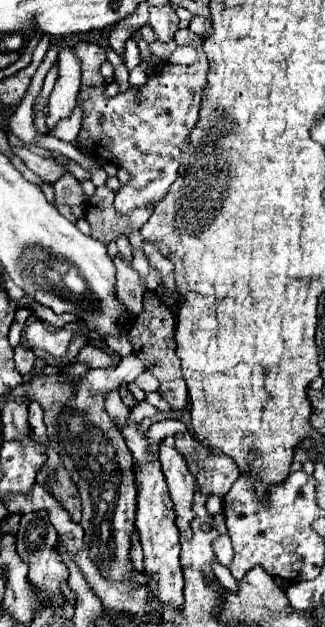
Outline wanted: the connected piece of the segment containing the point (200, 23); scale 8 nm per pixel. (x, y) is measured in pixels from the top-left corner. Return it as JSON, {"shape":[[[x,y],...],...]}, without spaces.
{"shape":[[[194,17],[192,21],[190,21],[190,31],[194,33],[194,35],[198,35],[200,39],[206,39],[206,31],[212,27],[212,23],[208,21],[208,19],[202,19],[202,17]]]}

